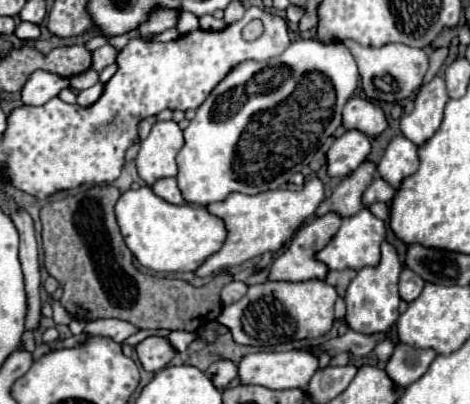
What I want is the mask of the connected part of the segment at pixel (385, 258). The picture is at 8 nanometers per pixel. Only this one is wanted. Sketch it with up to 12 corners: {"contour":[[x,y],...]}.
{"contour":[[389,243],[381,263],[357,271],[345,293],[349,329],[383,335],[387,363],[399,317],[401,263]]}

